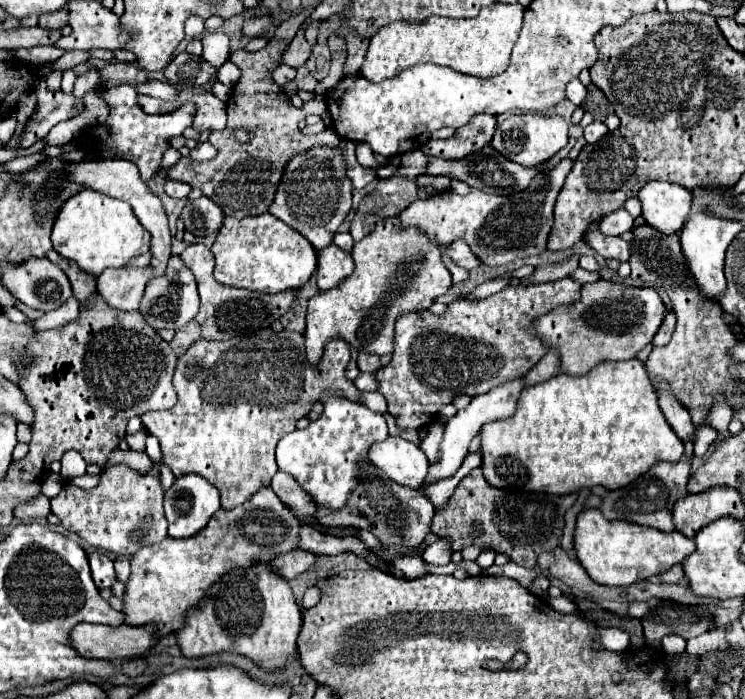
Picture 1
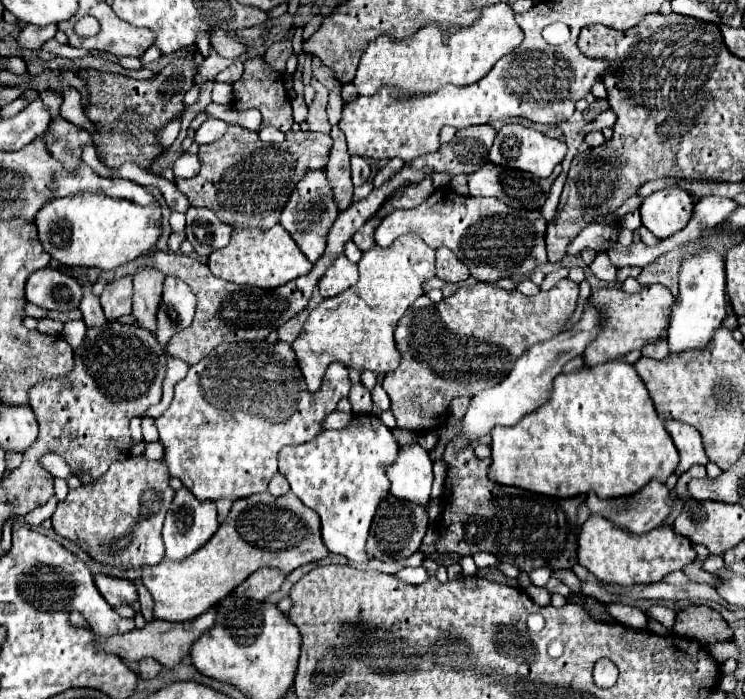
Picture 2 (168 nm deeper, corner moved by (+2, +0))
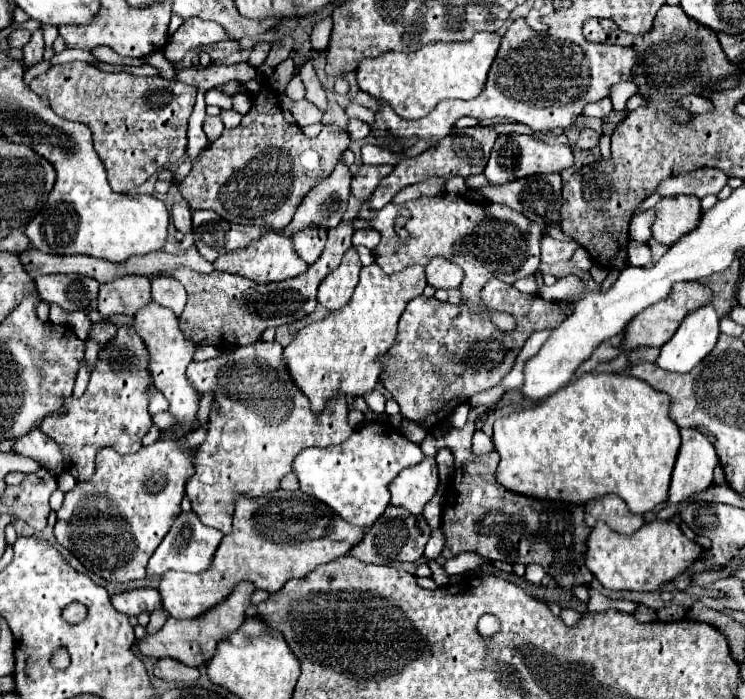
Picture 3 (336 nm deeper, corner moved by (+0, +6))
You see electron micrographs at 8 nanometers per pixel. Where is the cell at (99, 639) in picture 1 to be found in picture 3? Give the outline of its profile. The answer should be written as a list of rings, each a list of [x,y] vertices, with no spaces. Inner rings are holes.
[[[241,582],[235,588],[235,592],[231,594],[231,598],[227,598],[223,604],[215,606],[213,610],[205,612],[199,618],[177,620],[177,618],[169,616],[165,626],[157,634],[147,634],[139,642],[139,652],[143,656],[151,656],[151,658],[175,658],[187,666],[203,666],[215,654],[217,644],[223,642],[223,638],[233,634],[243,624],[245,610],[249,606],[249,598],[253,592],[255,592],[255,588],[249,582]]]

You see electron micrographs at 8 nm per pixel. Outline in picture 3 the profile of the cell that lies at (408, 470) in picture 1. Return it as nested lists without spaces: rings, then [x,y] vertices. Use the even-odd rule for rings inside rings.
[[[425,458],[421,464],[405,468],[391,484],[391,504],[421,516],[425,504],[431,502],[439,486],[435,458]]]

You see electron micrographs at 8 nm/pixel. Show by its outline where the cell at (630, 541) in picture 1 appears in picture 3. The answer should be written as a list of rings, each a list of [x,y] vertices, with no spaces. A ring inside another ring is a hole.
[[[653,520],[649,524],[643,524],[631,536],[617,534],[611,528],[607,528],[607,524],[599,522],[589,534],[585,562],[587,568],[607,590],[653,592],[687,572],[693,566],[693,562],[701,558],[701,552],[703,548],[691,542],[675,522]]]

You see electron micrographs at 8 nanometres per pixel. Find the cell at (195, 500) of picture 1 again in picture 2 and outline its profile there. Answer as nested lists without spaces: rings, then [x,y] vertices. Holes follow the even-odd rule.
[[[181,488],[175,492],[175,498],[169,506],[169,512],[165,516],[165,526],[163,526],[163,540],[165,540],[165,556],[171,560],[183,560],[189,554],[193,554],[197,548],[201,548],[217,530],[219,520],[217,520],[217,508],[213,500],[197,500],[189,488]]]

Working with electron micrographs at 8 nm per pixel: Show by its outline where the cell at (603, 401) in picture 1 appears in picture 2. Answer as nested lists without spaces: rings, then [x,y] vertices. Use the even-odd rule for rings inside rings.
[[[621,358],[595,368],[559,374],[543,406],[523,416],[515,426],[497,426],[491,430],[489,480],[557,498],[571,498],[591,490],[597,492],[599,498],[635,494],[653,478],[665,482],[675,472],[677,464],[679,452],[669,432],[663,428],[663,420],[657,416],[643,380],[637,376],[635,368]]]

